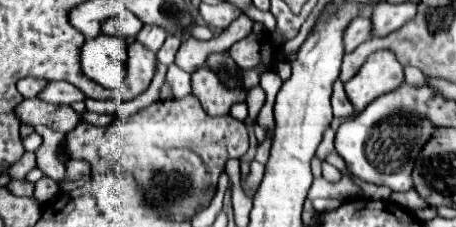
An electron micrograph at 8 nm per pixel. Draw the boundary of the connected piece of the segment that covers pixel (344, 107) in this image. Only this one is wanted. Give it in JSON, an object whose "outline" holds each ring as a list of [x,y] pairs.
{"outline":[[[337,80],[333,86],[333,96],[331,96],[331,104],[333,104],[333,116],[335,118],[349,118],[353,114],[353,106],[347,100],[345,92],[343,92],[343,82]]]}

